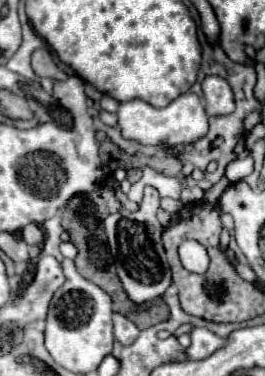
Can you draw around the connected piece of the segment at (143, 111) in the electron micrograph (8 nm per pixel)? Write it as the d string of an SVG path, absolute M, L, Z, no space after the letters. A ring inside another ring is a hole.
M184 93L176 101L172 101L168 107L152 107L146 101L134 99L128 103L120 103L118 107L118 125L122 129L122 135L126 139L144 143L144 145L162 145L162 147L174 147L174 145L186 145L202 139L208 133L208 115L204 111L204 105L198 95Z

